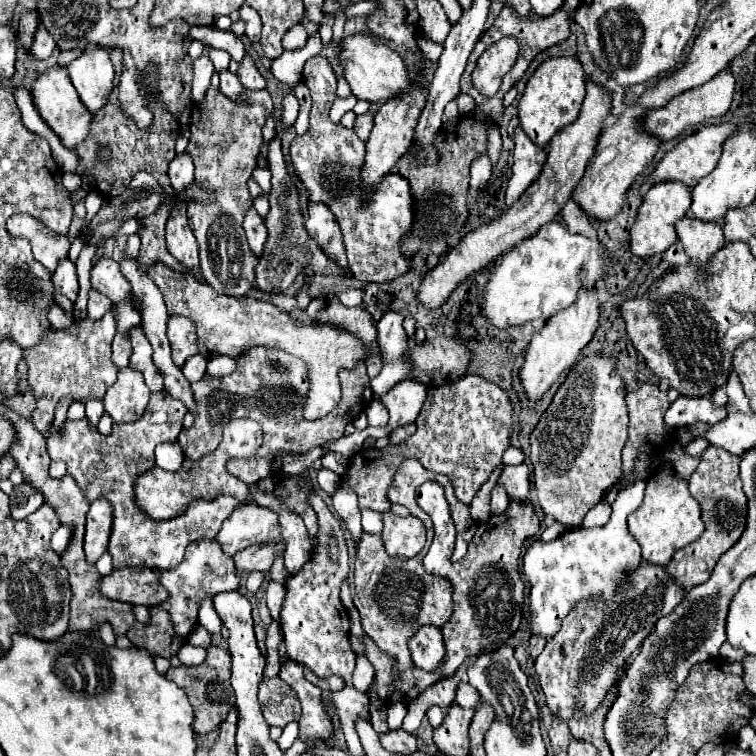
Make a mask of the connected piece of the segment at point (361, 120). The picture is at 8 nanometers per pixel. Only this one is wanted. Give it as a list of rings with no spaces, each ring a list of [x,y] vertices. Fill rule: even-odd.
[[[366,112],[366,114],[362,114],[362,116],[356,116],[354,132],[356,132],[356,136],[358,136],[362,142],[366,142],[366,140],[368,140],[372,120],[374,120],[374,114],[372,114],[372,112]]]

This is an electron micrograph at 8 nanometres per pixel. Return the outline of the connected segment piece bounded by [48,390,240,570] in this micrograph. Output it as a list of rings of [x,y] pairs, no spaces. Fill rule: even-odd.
[[[156,392],[152,394],[152,412],[144,412],[140,420],[132,422],[132,424],[116,424],[112,428],[110,436],[102,436],[96,428],[90,428],[86,424],[86,420],[68,420],[64,424],[64,432],[58,434],[54,428],[50,428],[50,436],[48,436],[48,454],[52,460],[62,460],[66,462],[68,474],[74,476],[74,480],[78,482],[78,486],[84,490],[86,498],[90,502],[94,502],[98,496],[104,496],[106,500],[112,502],[114,508],[114,526],[112,526],[112,536],[110,536],[110,546],[108,552],[112,554],[112,562],[114,568],[152,568],[152,570],[172,570],[176,568],[182,558],[184,558],[184,550],[190,542],[196,540],[214,540],[222,520],[226,520],[234,508],[240,504],[234,496],[220,496],[214,502],[204,502],[198,500],[194,504],[190,504],[190,508],[186,510],[186,514],[182,514],[180,518],[172,518],[172,520],[152,520],[148,514],[144,514],[136,504],[134,504],[134,484],[136,478],[144,472],[148,472],[150,468],[154,468],[154,448],[162,442],[176,442],[178,434],[182,430],[182,420],[184,420],[186,408],[180,400],[174,400],[170,396],[166,396],[166,392]]]

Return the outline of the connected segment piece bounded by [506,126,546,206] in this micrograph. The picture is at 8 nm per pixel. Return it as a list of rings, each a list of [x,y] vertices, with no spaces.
[[[520,126],[514,132],[514,142],[516,142],[514,166],[512,166],[512,178],[506,190],[506,206],[514,204],[520,198],[520,194],[528,188],[528,184],[536,180],[536,176],[540,174],[546,162],[544,148],[536,146]]]

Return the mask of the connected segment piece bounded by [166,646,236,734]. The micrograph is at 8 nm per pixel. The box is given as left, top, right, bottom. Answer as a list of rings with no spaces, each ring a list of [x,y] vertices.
[[[210,646],[208,656],[200,666],[170,668],[166,672],[166,678],[176,682],[186,692],[186,696],[194,708],[192,728],[196,734],[208,734],[214,728],[218,728],[218,724],[222,724],[222,720],[226,718],[226,712],[230,712],[230,708],[236,702],[234,690],[230,686],[230,654],[228,654],[228,650],[224,650],[220,646]]]

